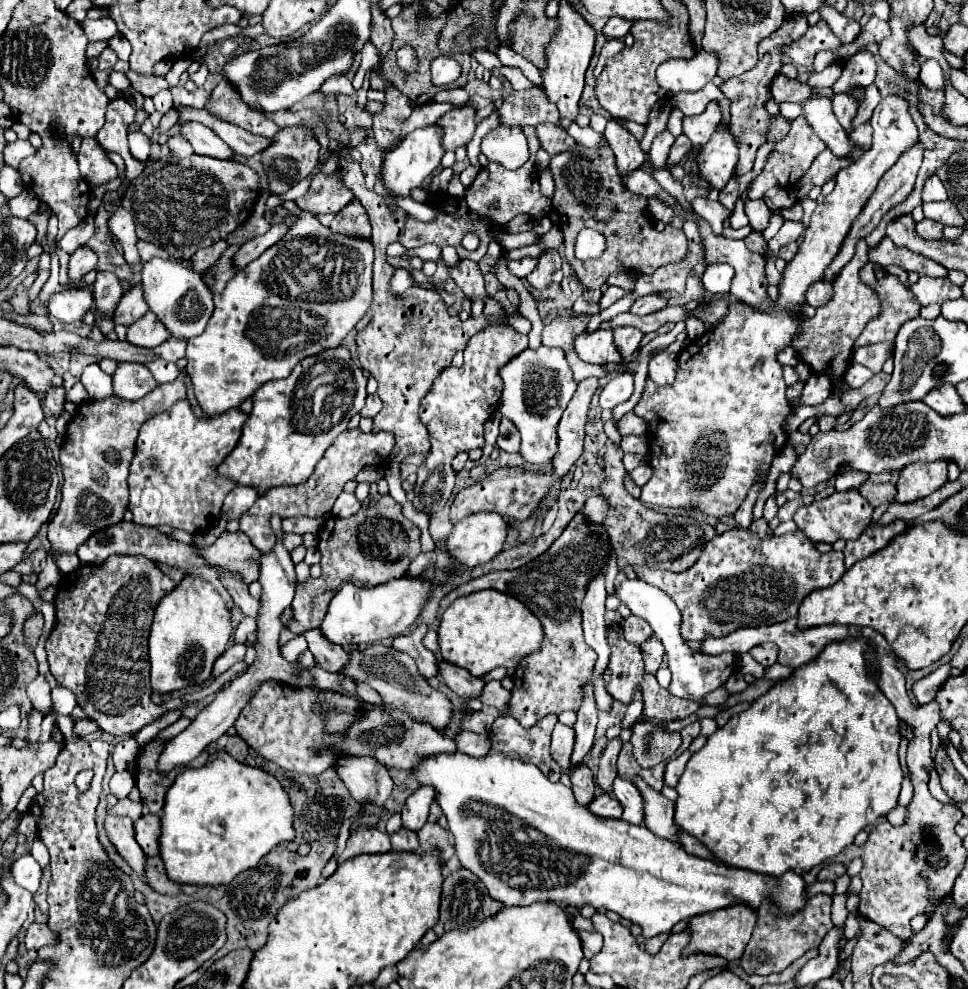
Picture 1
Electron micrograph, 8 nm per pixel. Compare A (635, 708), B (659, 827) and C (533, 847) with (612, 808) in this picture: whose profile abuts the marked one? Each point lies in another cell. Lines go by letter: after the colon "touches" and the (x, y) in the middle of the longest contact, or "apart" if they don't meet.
A: apart
B: apart
C: touches (602, 816)

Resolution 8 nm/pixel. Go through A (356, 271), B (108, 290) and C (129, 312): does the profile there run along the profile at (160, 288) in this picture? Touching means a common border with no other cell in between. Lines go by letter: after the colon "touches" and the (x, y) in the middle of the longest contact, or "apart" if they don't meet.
A: touches (207, 321)
B: apart
C: touches (144, 296)

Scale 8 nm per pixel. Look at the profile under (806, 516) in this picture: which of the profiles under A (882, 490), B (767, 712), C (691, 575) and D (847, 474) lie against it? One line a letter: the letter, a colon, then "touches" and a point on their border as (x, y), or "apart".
A: touches (866, 499)
B: apart
C: touches (806, 536)
D: touches (847, 490)

